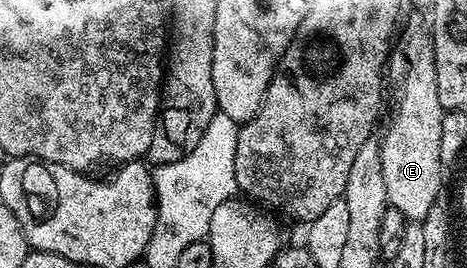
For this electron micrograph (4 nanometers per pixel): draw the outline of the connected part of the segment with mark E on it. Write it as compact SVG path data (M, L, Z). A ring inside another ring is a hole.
M410 30L400 42L401 38L392 54L392 70L394 66L395 72L402 74L402 83L398 86L398 103L394 106L394 119L386 135L380 138L384 186L387 203L393 209L395 206L403 219L421 224L430 209L440 202L438 193L442 190L444 169L440 156L440 128L444 111L440 104L440 92L436 88L431 35L427 31L425 34L422 30Z

